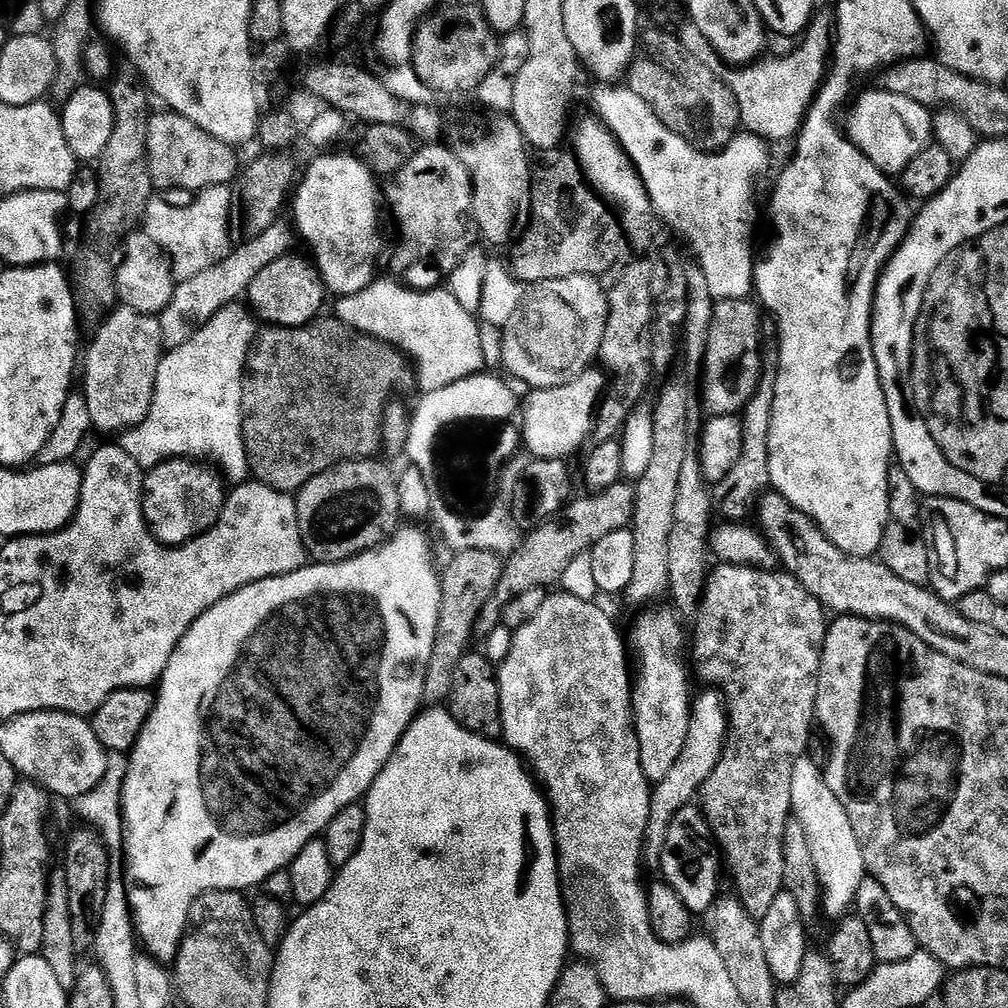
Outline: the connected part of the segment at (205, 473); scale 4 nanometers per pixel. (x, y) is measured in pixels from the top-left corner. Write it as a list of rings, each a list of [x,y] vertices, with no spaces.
[[[181,458],[167,460],[157,468],[147,469],[144,478],[144,521],[148,524],[148,531],[165,546],[189,544],[196,540],[203,532],[208,532],[220,521],[226,499],[226,480],[211,463],[201,462],[195,458]]]

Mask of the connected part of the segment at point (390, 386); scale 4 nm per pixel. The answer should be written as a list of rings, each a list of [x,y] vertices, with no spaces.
[[[317,318],[297,328],[264,326],[248,353],[242,394],[242,434],[251,475],[279,492],[295,494],[310,478],[348,460],[371,460],[384,442],[384,416],[395,392],[413,390],[417,373],[409,357],[386,341],[356,332],[337,318]]]

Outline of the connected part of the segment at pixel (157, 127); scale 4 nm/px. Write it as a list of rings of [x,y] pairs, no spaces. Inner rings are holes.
[[[171,110],[163,111],[148,117],[148,165],[153,189],[181,188],[184,192],[199,194],[207,188],[231,185],[231,180],[241,175],[242,163],[229,141],[211,136],[208,129],[200,128],[185,116]]]

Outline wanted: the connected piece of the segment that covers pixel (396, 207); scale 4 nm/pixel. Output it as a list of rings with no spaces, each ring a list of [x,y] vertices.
[[[432,142],[421,147],[402,166],[402,170],[391,177],[386,184],[386,204],[392,207],[392,216],[400,227],[400,245],[392,256],[392,264],[396,268],[408,268],[415,260],[428,260],[436,256],[436,264],[449,274],[455,270],[460,260],[470,249],[468,239],[474,236],[474,221],[472,219],[472,173],[460,161],[455,151],[443,148],[443,143]]]

